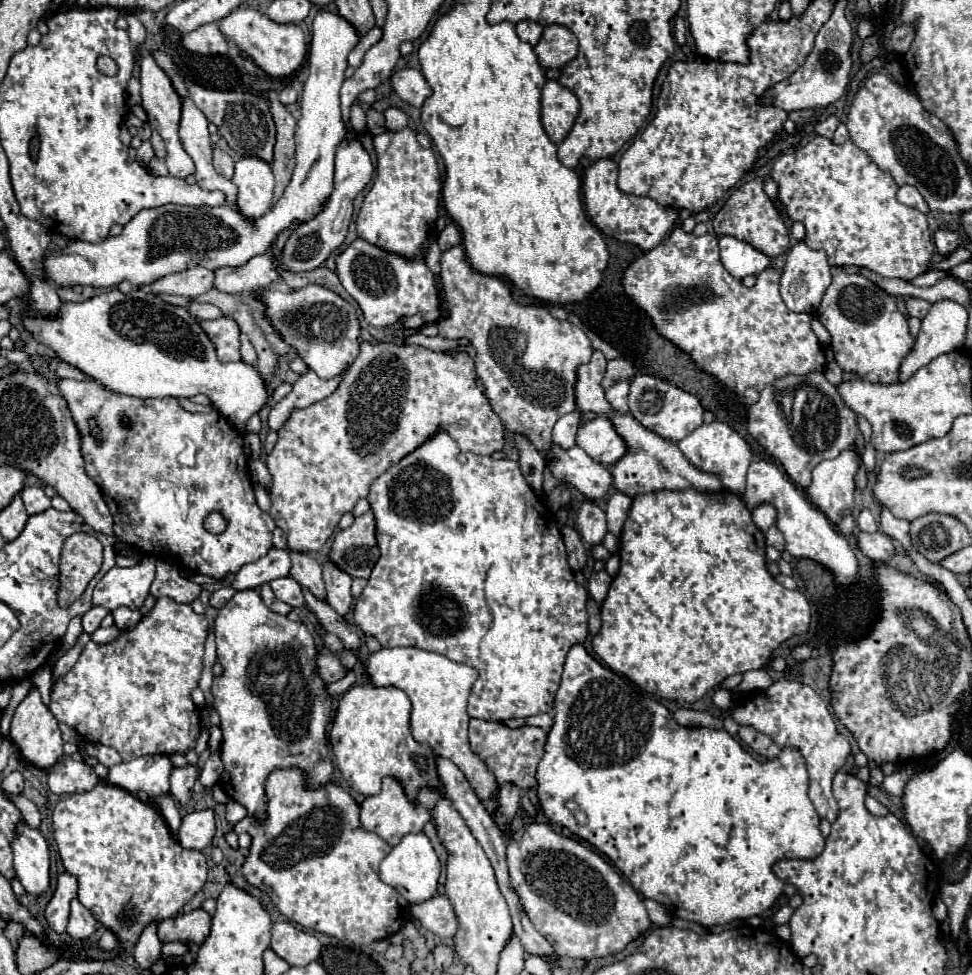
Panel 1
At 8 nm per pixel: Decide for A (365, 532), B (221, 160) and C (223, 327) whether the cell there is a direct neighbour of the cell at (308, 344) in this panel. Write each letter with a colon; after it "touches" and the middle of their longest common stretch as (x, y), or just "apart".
A: apart
B: apart
C: apart

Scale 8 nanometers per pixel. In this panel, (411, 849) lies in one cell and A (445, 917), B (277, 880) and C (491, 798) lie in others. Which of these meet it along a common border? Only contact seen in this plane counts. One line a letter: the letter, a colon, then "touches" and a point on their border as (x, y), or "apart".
A: touches (424, 901)
B: touches (387, 883)
C: apart

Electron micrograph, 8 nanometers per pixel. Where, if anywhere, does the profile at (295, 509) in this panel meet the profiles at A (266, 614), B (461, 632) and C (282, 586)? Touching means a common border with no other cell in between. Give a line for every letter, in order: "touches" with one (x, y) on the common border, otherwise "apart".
A: apart
B: touches (419, 445)
C: apart

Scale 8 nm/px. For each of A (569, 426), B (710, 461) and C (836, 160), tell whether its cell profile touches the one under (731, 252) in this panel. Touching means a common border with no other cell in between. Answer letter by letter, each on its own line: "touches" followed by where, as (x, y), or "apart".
A: apart
B: apart
C: apart

